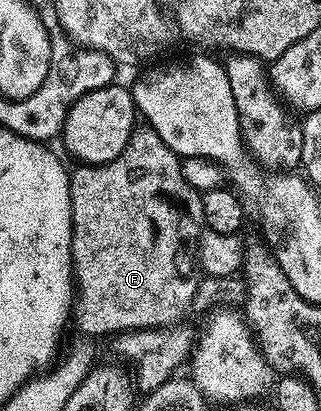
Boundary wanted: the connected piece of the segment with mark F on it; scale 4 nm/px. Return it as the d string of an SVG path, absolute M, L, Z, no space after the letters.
M140 126L135 129L132 140L126 146L118 158L114 158L105 164L95 166L76 166L72 168L68 185L68 208L72 212L72 243L70 245L70 259L74 273L74 324L79 331L95 338L102 338L107 332L111 334L123 334L134 332L138 328L165 328L176 326L187 312L190 312L194 302L195 291L202 279L198 271L198 253L200 250L200 237L204 235L204 215L202 214L202 195L195 188L191 188L182 174L180 165L181 157L177 156L153 128Z

